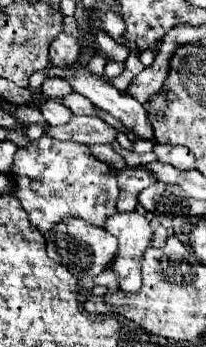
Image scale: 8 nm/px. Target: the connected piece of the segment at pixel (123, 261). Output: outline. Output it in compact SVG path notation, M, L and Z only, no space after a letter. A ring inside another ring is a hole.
M134 212L114 214L108 218L104 230L118 238L118 256L114 258L112 270L120 276L120 288L124 292L138 292L142 286L140 262L152 240L152 228L148 220Z

